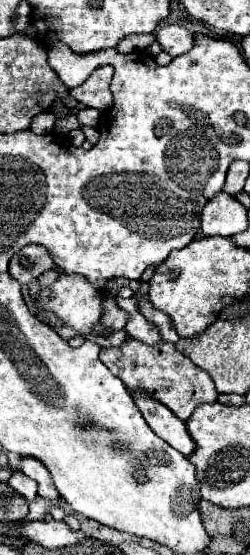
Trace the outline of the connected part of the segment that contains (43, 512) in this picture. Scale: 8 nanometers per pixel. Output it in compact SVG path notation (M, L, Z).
M40 495L30 503L30 511L28 511L28 515L26 515L26 523L28 521L42 521L54 507L60 507L64 503L64 499L62 497L58 497L56 501L48 501L48 499L42 499Z

